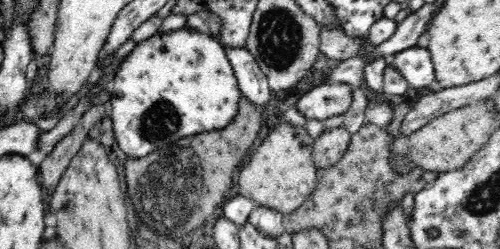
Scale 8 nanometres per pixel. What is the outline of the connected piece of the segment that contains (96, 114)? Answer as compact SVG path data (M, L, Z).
M101 105L91 106L77 120L76 125L60 141L51 147L50 153L47 153L41 163L38 165L40 170L41 183L49 196L53 196L55 188L69 166L70 160L77 154L81 148L82 142L87 138L88 132L95 122L101 122L99 119L105 116Z

